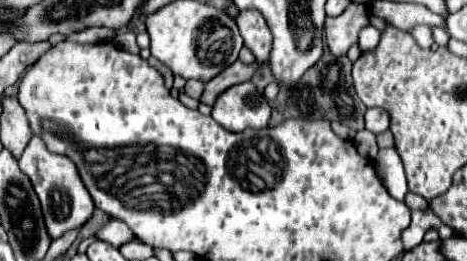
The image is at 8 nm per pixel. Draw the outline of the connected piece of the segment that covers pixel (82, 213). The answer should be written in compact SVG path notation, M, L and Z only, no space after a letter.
M33 136L19 158L19 166L31 178L33 188L41 200L43 218L45 218L45 226L47 226L51 240L57 240L65 232L81 228L87 224L95 206L93 206L93 200L91 200L85 184L81 182L79 174L77 174L75 164L67 156L59 156L59 154L49 152L45 148L43 140Z

